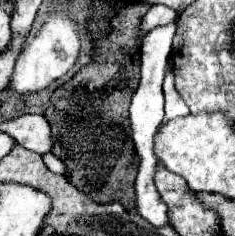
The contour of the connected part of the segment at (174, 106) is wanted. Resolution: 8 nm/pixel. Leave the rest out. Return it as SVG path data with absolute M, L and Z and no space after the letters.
M168 70L165 73L163 82L163 91L165 97L165 115L162 124L159 126L162 128L166 122L176 117L184 117L190 114L190 110L181 96L178 94L175 88L174 74L172 70Z

